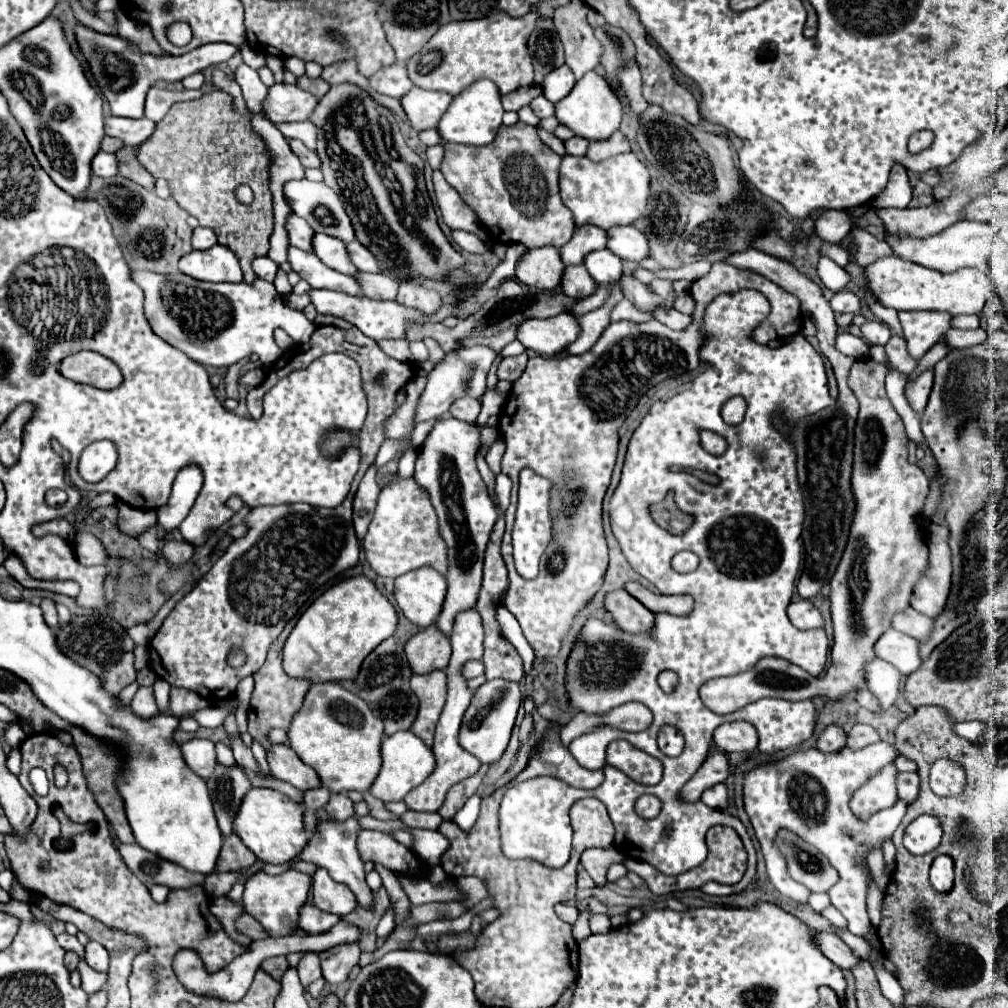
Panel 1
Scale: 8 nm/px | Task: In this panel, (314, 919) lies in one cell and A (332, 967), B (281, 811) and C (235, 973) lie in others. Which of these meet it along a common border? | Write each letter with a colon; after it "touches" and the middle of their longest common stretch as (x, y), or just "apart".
A: apart
B: apart
C: touches (325, 930)

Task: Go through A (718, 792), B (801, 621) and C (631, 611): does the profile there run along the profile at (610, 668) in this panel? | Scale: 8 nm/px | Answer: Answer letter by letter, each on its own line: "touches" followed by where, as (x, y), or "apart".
A: touches (709, 806)
B: touches (795, 625)
C: touches (641, 632)

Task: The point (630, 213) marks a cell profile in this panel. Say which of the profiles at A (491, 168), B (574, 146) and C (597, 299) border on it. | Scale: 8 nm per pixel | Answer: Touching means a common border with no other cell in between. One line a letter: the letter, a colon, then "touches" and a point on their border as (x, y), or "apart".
A: touches (560, 195)
B: touches (576, 155)
C: apart

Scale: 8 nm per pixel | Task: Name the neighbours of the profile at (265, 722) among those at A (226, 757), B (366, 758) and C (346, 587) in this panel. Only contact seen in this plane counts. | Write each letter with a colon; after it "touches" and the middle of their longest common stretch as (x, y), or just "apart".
A: apart
B: touches (300, 709)
C: touches (285, 670)

